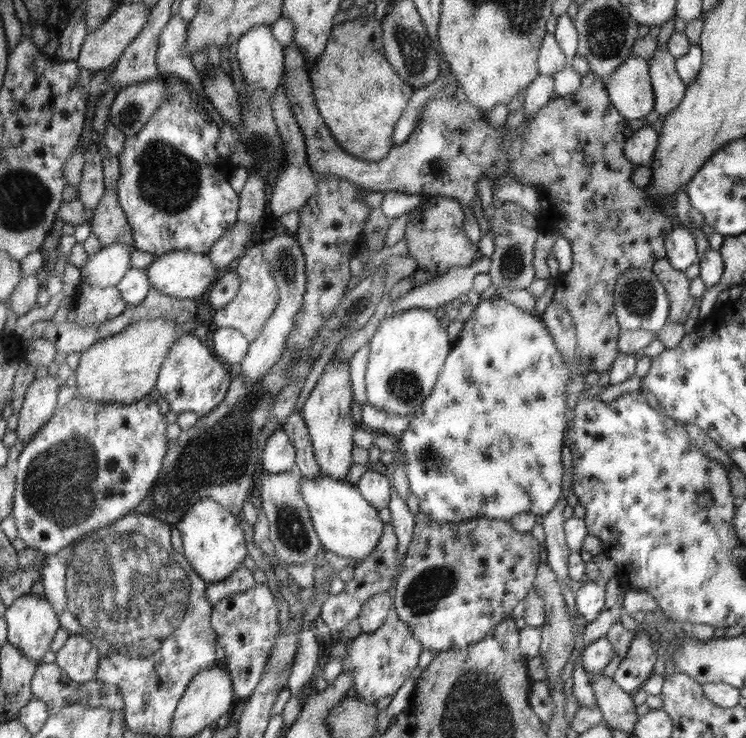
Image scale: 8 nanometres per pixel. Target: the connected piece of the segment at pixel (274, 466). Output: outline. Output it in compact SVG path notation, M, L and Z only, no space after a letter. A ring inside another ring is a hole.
M282 428L268 438L261 459L261 466L268 473L285 473L296 469L296 450Z

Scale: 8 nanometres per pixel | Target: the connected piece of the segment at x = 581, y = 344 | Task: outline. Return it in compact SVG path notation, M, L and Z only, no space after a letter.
M295 45L284 46L283 51L283 87L304 137L307 159L313 172L348 180L370 191L400 191L409 195L448 197L468 206L472 206L474 198L478 196L477 184L483 177L490 179L492 186L504 176L520 184L532 185L540 196L541 216L537 218L540 232L558 231L571 244L571 268L562 271L557 279L553 300L569 310L576 329L577 350L583 369L598 374L610 371L612 363L620 354L618 334L621 330L614 316L615 310L612 310L615 308L615 286L619 277L630 269L651 270L656 261L666 256L665 238L672 233L672 222L664 214L656 212L650 202L646 202L647 191L636 188L632 182L634 163L623 153L626 120L611 102L604 79L589 70L583 75L581 87L576 92L550 100L533 118L526 119L522 126L510 131L504 139L502 128L496 131L488 125L486 111L474 108L463 95L445 96L439 91L421 110L419 123L404 144L394 145L387 157L380 161L367 162L348 154L331 134L331 129L314 103L310 71L301 51Z

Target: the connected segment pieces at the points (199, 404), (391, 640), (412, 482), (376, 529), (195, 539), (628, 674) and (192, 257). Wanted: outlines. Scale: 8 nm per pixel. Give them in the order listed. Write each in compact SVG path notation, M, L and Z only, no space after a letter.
M186 334L171 346L170 353L159 370L156 390L170 405L171 412L177 415L182 412L194 412L199 417L204 417L223 402L231 382L230 370L226 363L220 361L218 355L210 352L210 348L198 337Z
M394 610L389 612L387 621L373 633L360 633L357 637L347 640L344 640L341 636L339 638L340 641L336 641L334 648L330 650L330 659L342 659L341 671L349 672L355 678L351 693L363 699L364 702L370 702L374 705L384 696L392 697L398 692L398 688L417 672L417 664L423 646L415 640L409 626L398 618Z
M490 298L481 300L475 307L472 315L463 323L462 332L453 342L451 353L448 354L444 371L432 390L431 396L424 402L419 415L410 420L410 425L398 438L398 452L396 458L405 461L405 471L411 493L419 500L420 512L426 514L434 522L450 524L471 521L474 518L494 518L510 521L516 514L529 513L544 516L551 513L558 505L562 496L562 474L565 473L562 466L562 444L564 444L564 430L566 430L566 416L568 415L568 402L570 394L567 394L567 386L572 378L572 366L567 363L554 336L550 334L543 319L538 315L517 307L515 303L506 299Z
M324 474L318 478L299 475L299 479L301 488L298 489L305 498L313 528L323 548L334 552L336 556L351 558L359 563L370 557L379 545L386 525L358 487L346 480L336 480Z
M204 498L195 502L183 520L173 526L175 529L180 531L185 558L207 583L224 581L230 577L248 554L244 530L238 526L236 516L215 499Z
M632 631L635 635L626 657L620 662L613 681L631 695L642 689L656 664L658 654L650 644L648 632Z
M178 250L155 257L147 269L147 277L150 286L162 294L169 294L172 298L196 299L206 296L208 288L216 280L217 269L218 266L211 262L210 252L200 254L192 250Z

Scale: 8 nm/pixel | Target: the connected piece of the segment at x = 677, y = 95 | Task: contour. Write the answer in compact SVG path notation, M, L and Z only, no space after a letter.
M656 50L650 60L655 110L660 116L671 113L684 98L687 84L677 73L676 59L667 50Z

